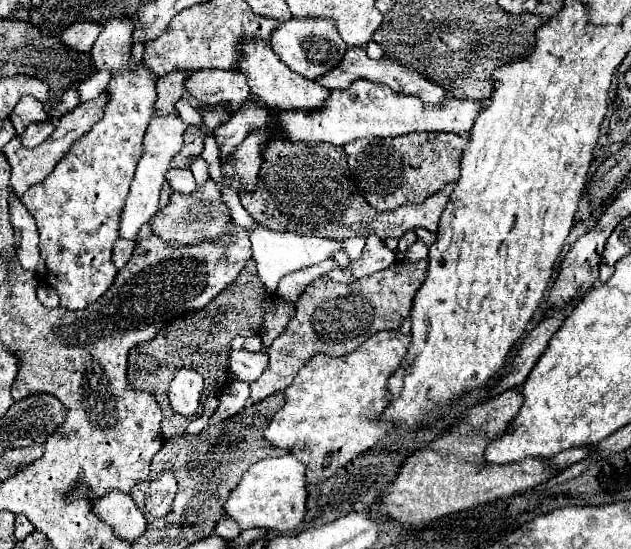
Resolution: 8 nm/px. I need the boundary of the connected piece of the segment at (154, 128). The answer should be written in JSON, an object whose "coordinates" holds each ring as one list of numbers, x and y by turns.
{"coordinates":[[158,113,152,115,148,131,144,135,144,151,138,161,134,181,130,185,130,193,126,197,126,205,122,209,120,219,120,237,124,239,136,239,136,233,144,223,148,223,158,213,158,195,164,183,164,173,170,169,172,157,182,149,182,133,186,131,186,125,178,117,162,117]]}

